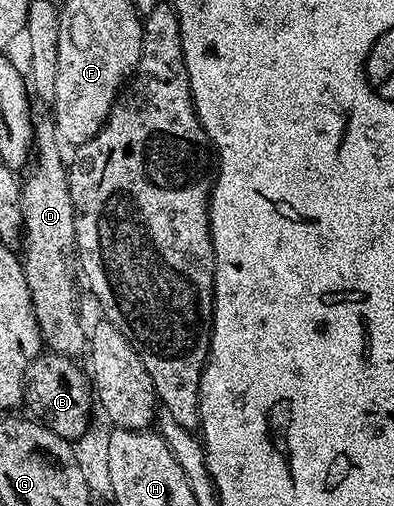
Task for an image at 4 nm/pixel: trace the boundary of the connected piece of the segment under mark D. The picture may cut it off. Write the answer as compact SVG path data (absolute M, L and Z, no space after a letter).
M50 118L38 120L35 123L35 142L33 144L33 162L30 164L29 170L26 172L25 178L22 180L21 186L23 189L23 229L25 232L25 244L27 243L27 252L22 252L21 258L23 261L23 268L25 269L25 281L29 281L29 293L31 294L31 300L33 301L33 313L37 317L37 325L39 326L39 335L43 338L44 344L54 354L57 355L70 355L72 357L79 357L86 352L89 346L89 335L85 330L83 331L83 323L79 320L79 299L75 296L75 275L77 279L77 271L73 266L73 256L76 254L75 249L75 206L71 200L71 193L69 191L69 177L67 172L69 170L68 164L63 163L63 151L61 146L61 140L55 130L55 124Z

